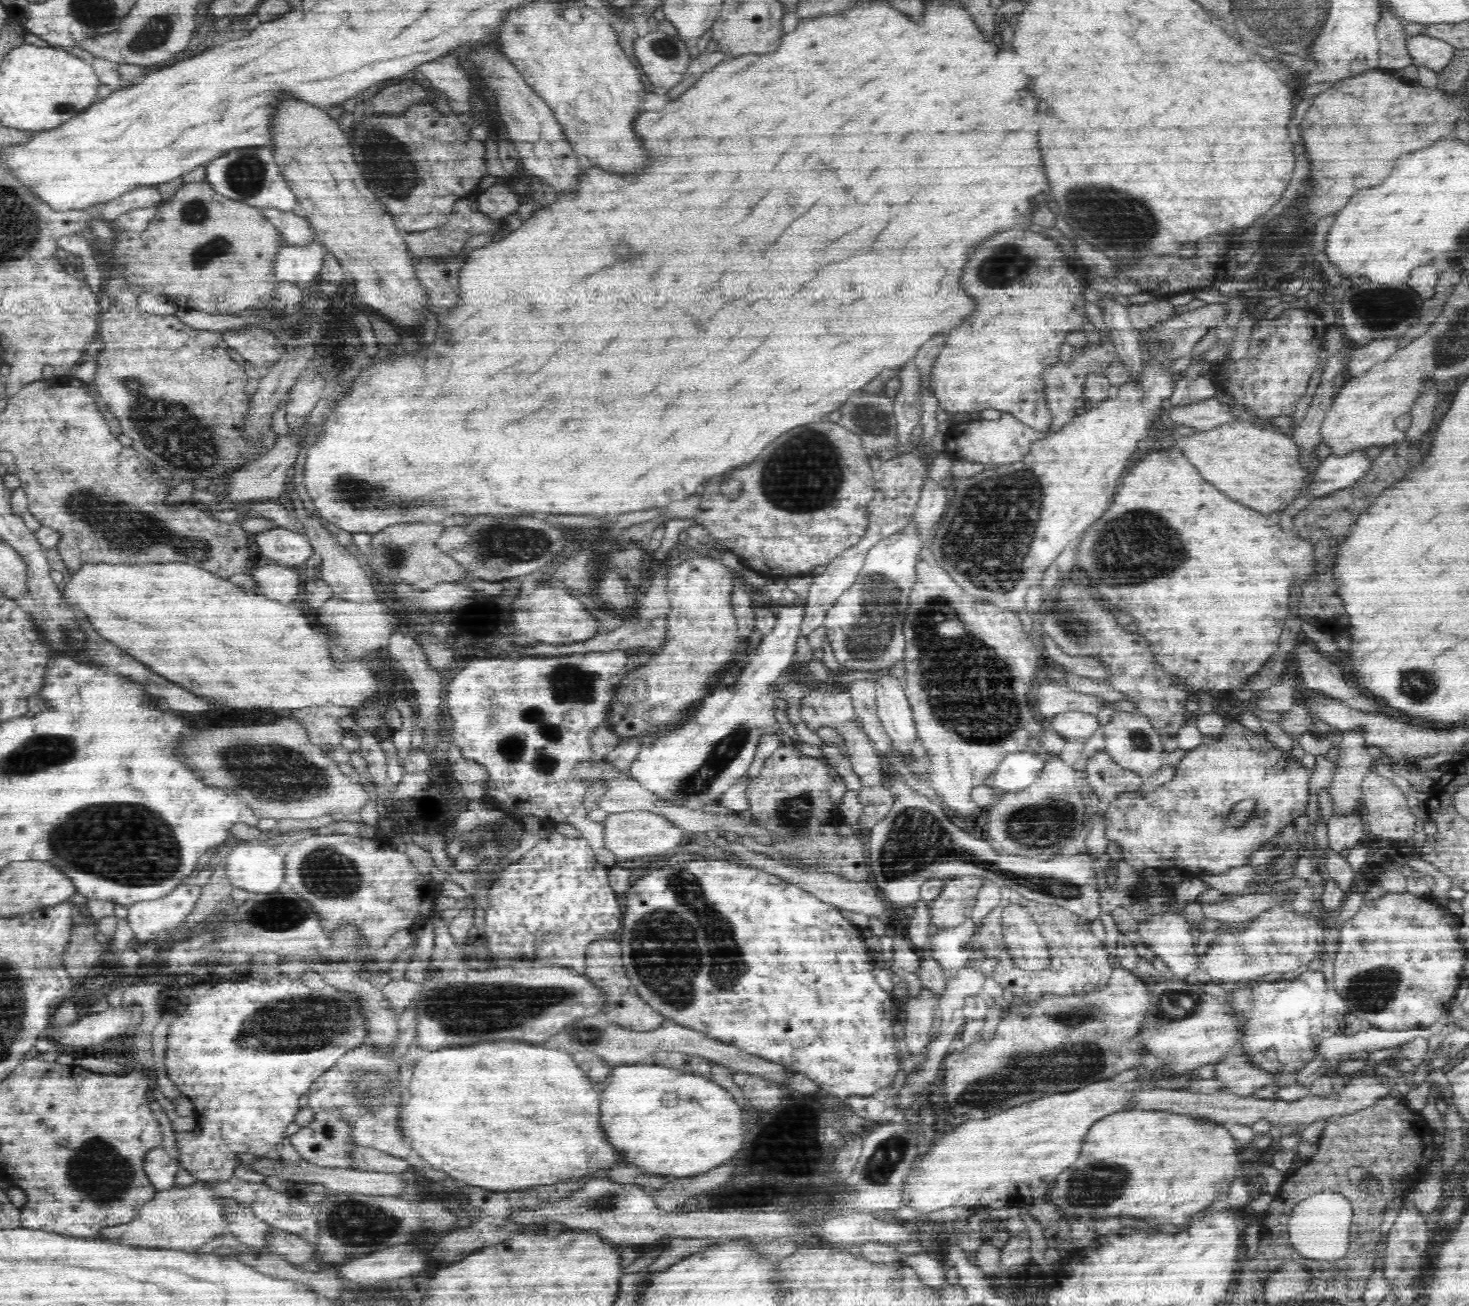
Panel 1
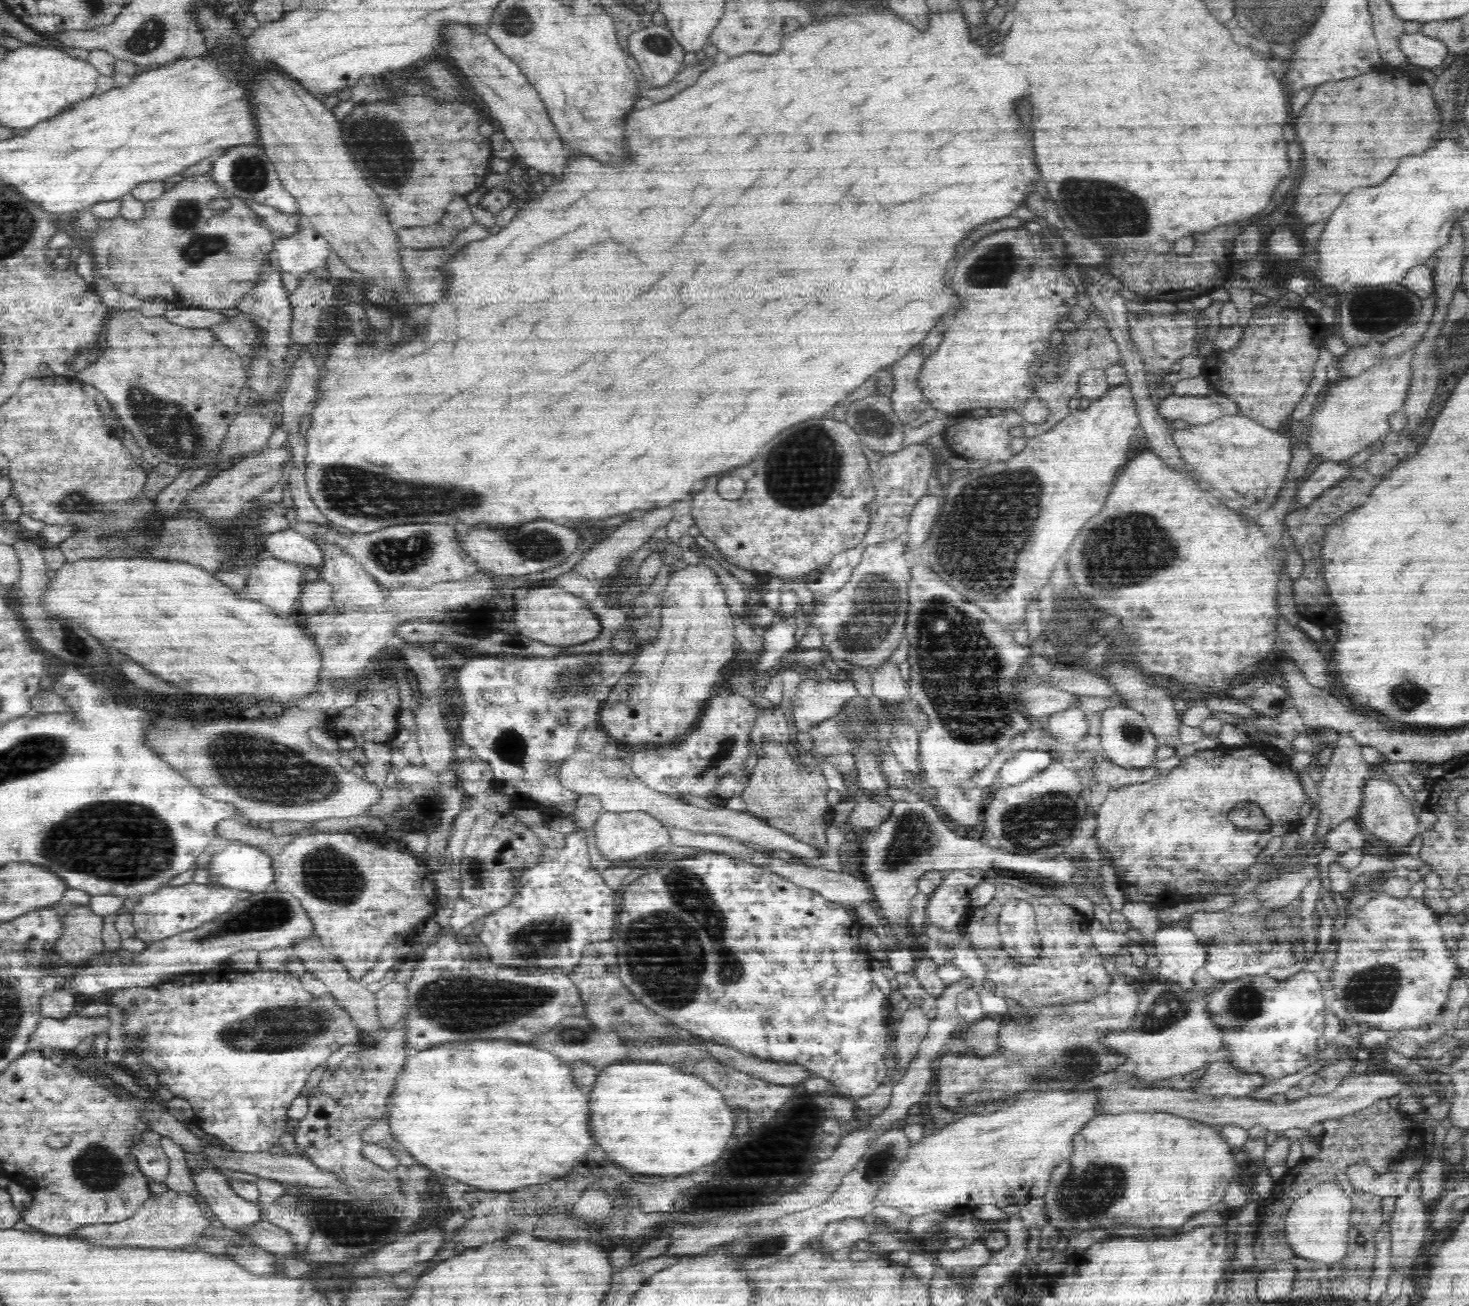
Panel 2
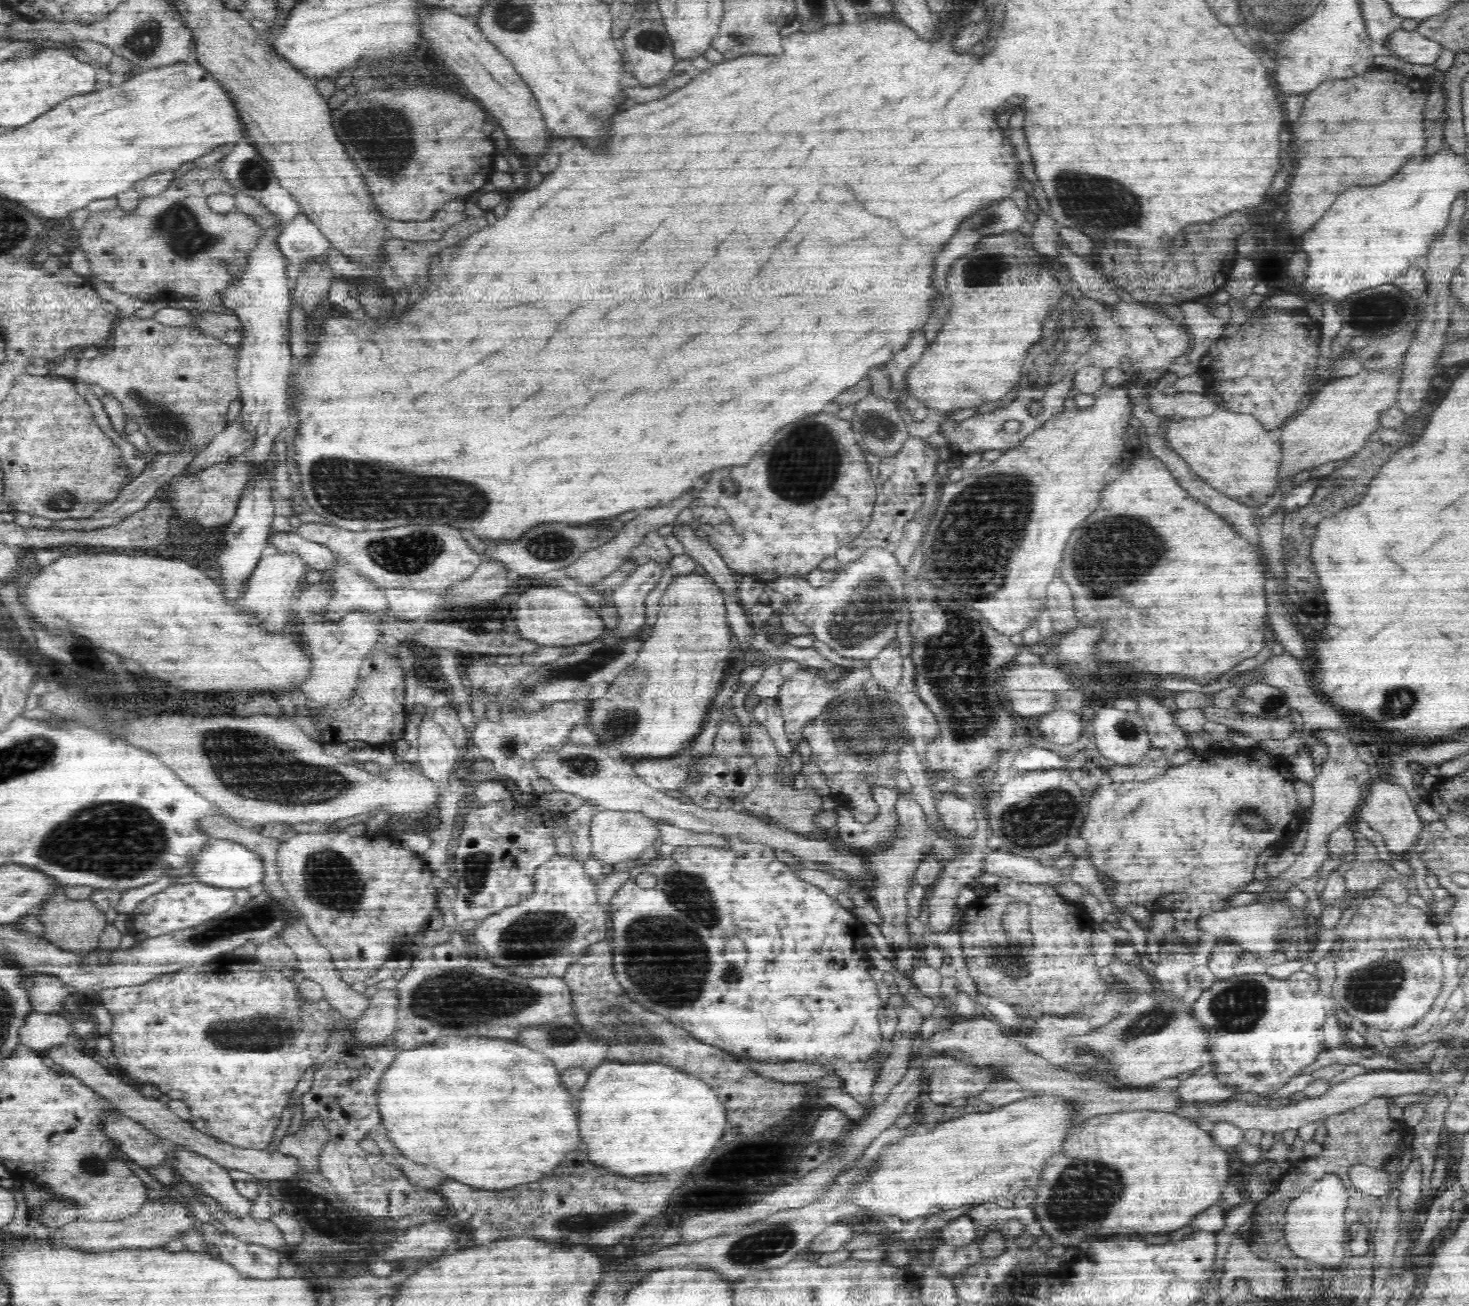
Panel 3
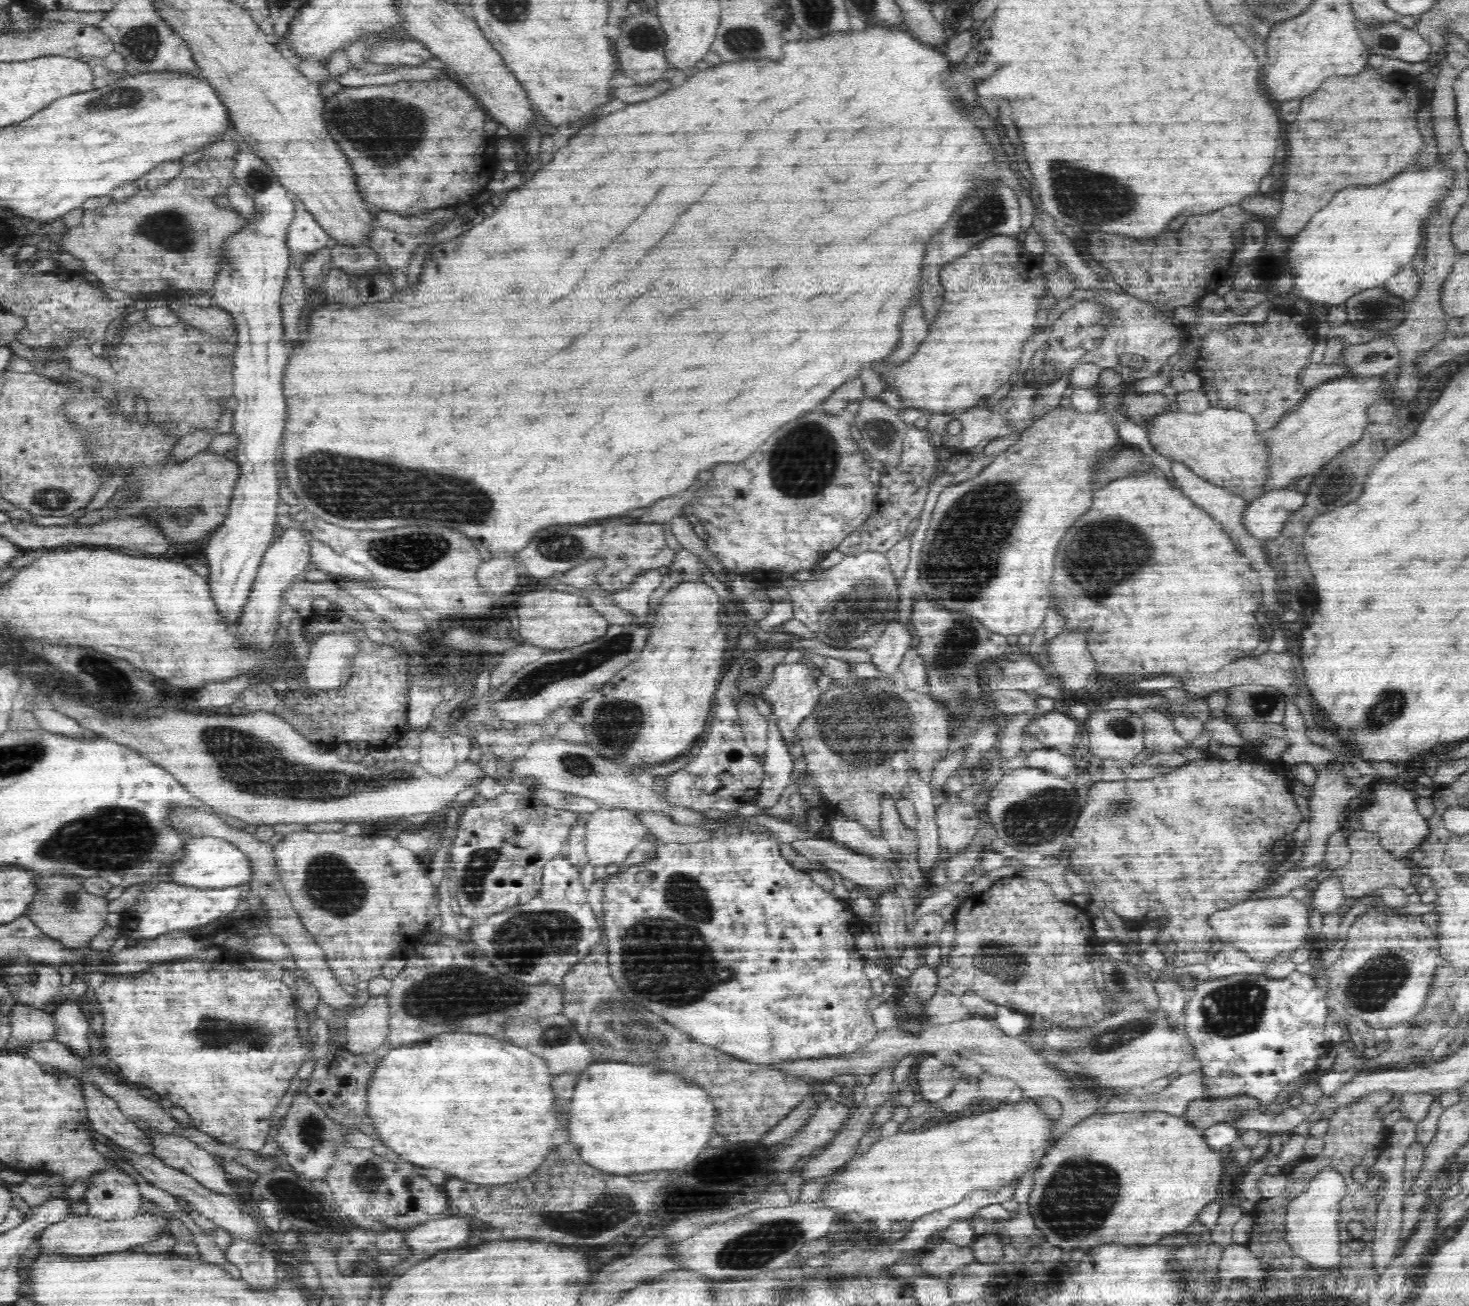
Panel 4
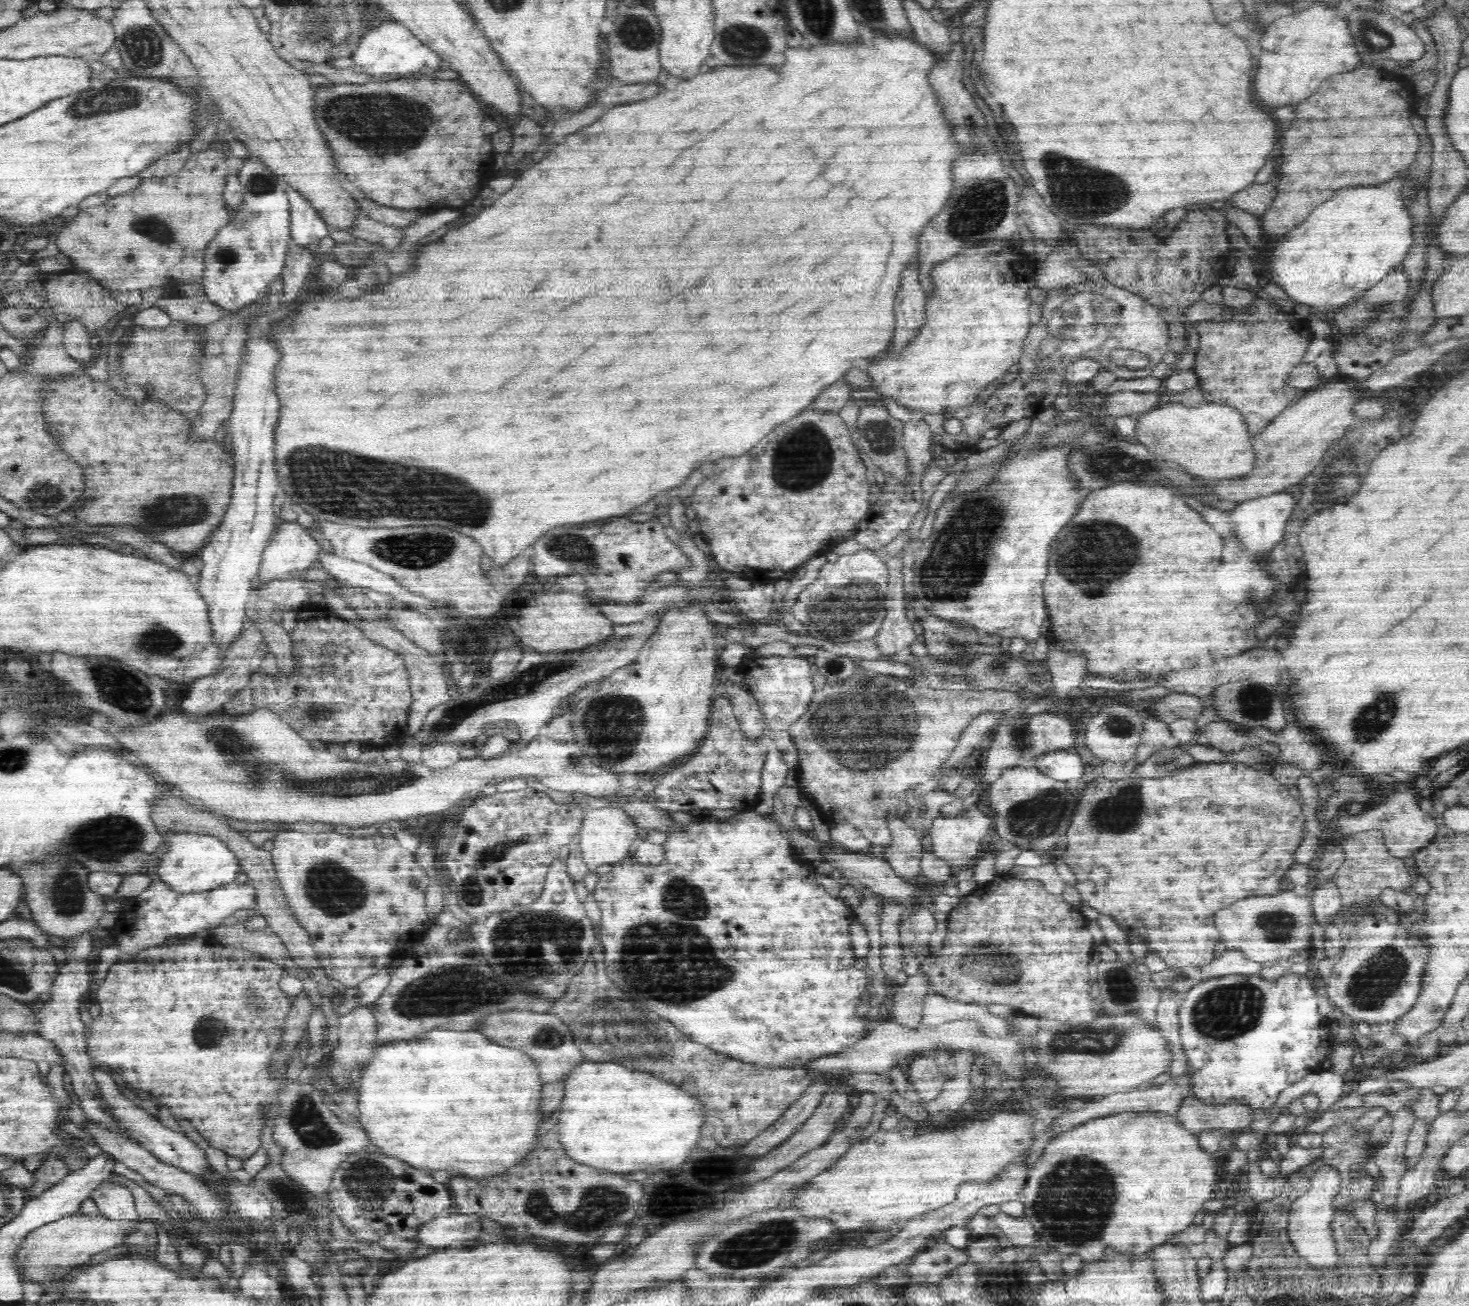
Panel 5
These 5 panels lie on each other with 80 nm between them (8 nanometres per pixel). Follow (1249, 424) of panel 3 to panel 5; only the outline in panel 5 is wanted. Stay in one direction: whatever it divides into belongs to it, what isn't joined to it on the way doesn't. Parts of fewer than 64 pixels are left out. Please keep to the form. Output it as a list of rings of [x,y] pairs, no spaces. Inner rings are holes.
[[[1165,396],[1161,397],[1154,406],[1150,407],[1150,410],[1136,414],[1131,438],[1146,445],[1155,456],[1162,457],[1173,465],[1201,478],[1212,480],[1236,478],[1240,474],[1246,474],[1246,470],[1250,470],[1252,436],[1246,433],[1246,425],[1243,424],[1238,411],[1224,403],[1204,400],[1196,406],[1186,406],[1179,400],[1172,402]]]

